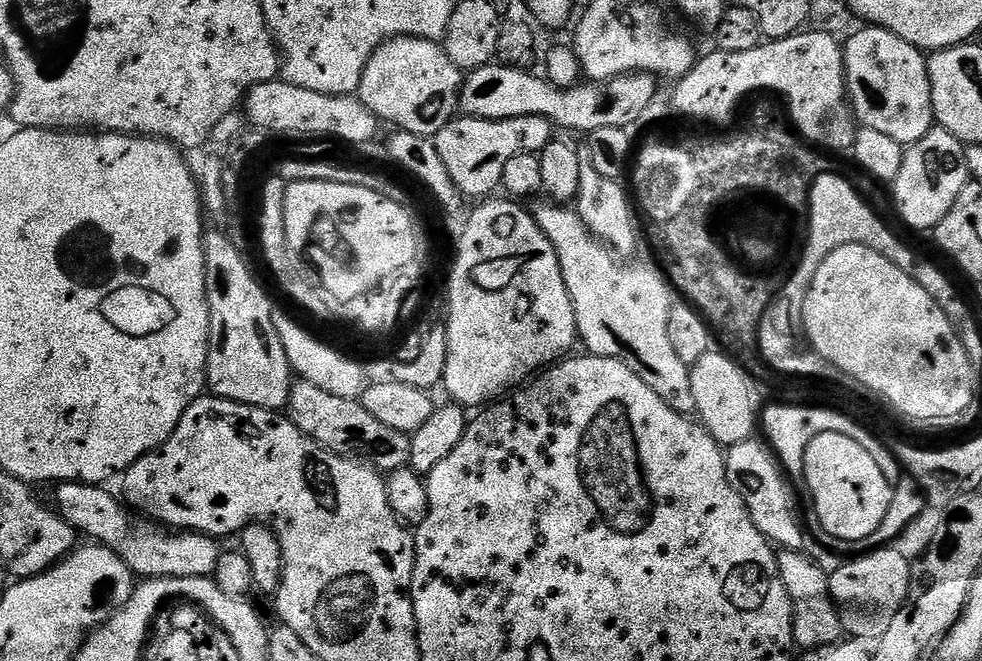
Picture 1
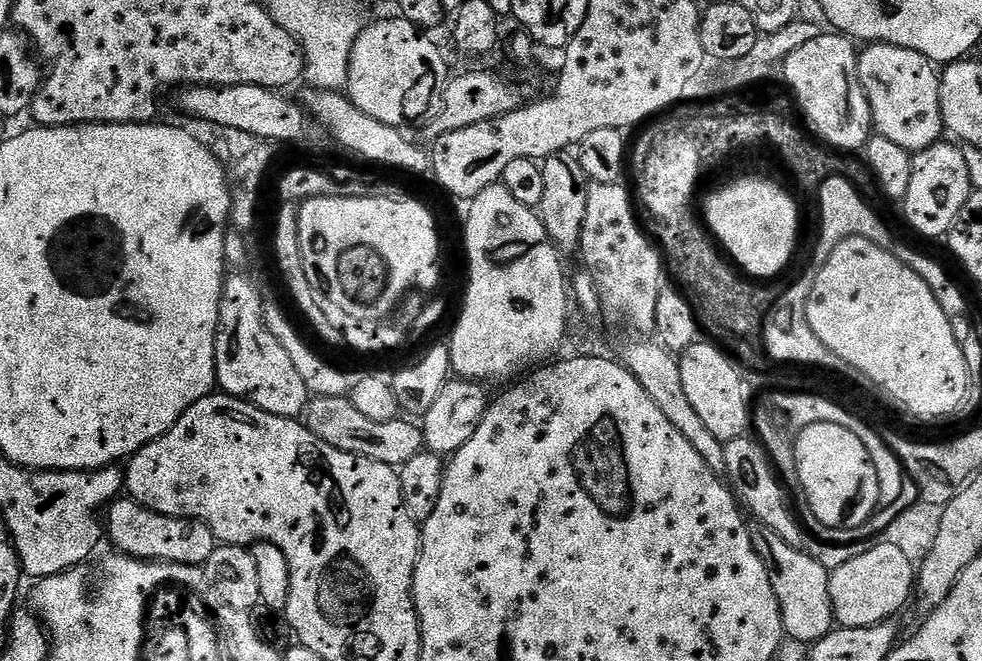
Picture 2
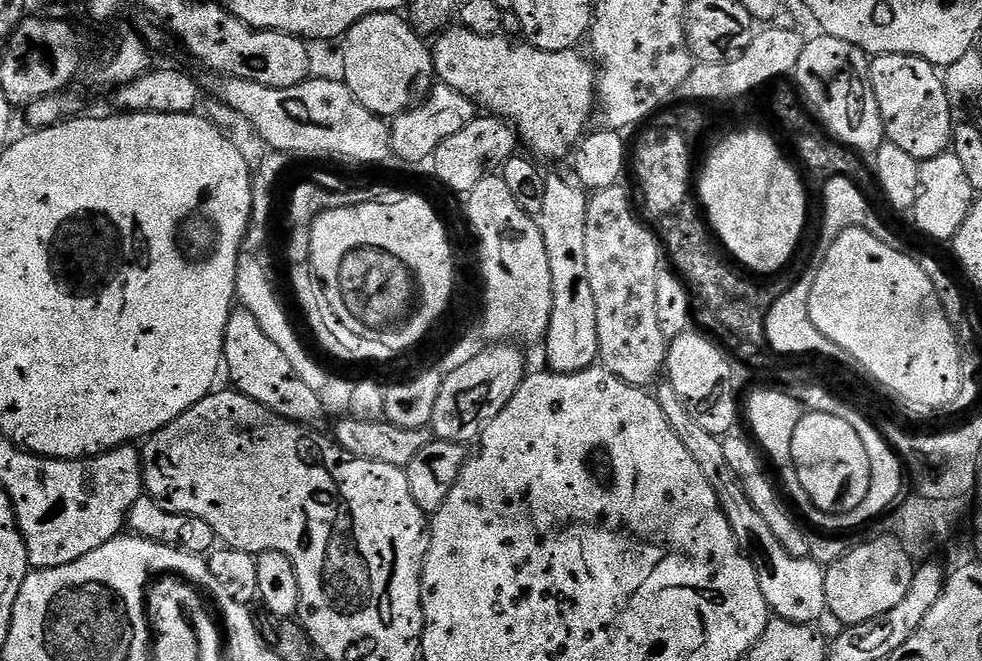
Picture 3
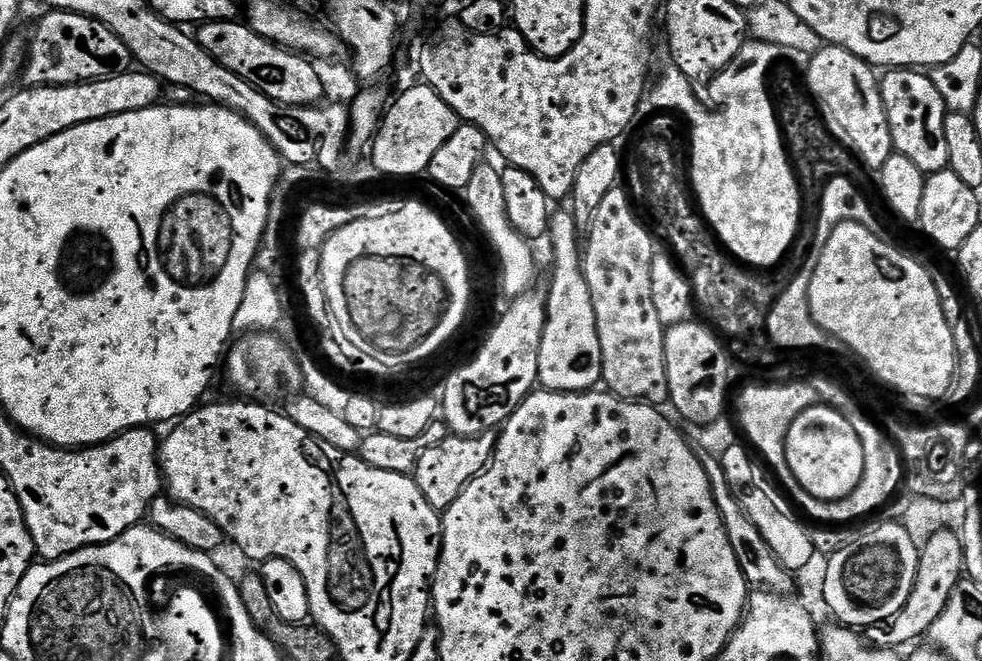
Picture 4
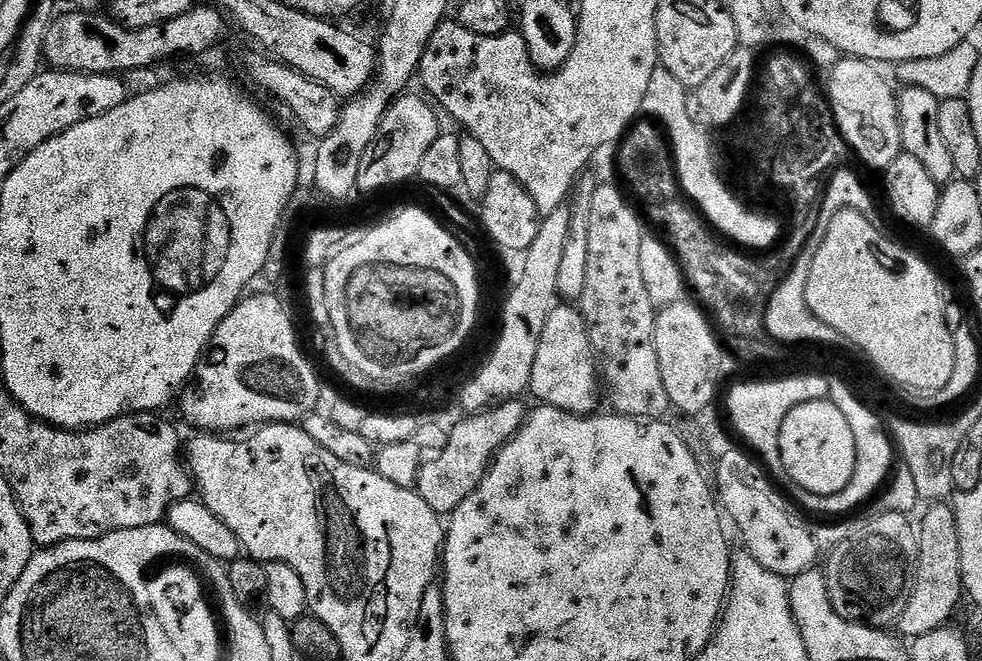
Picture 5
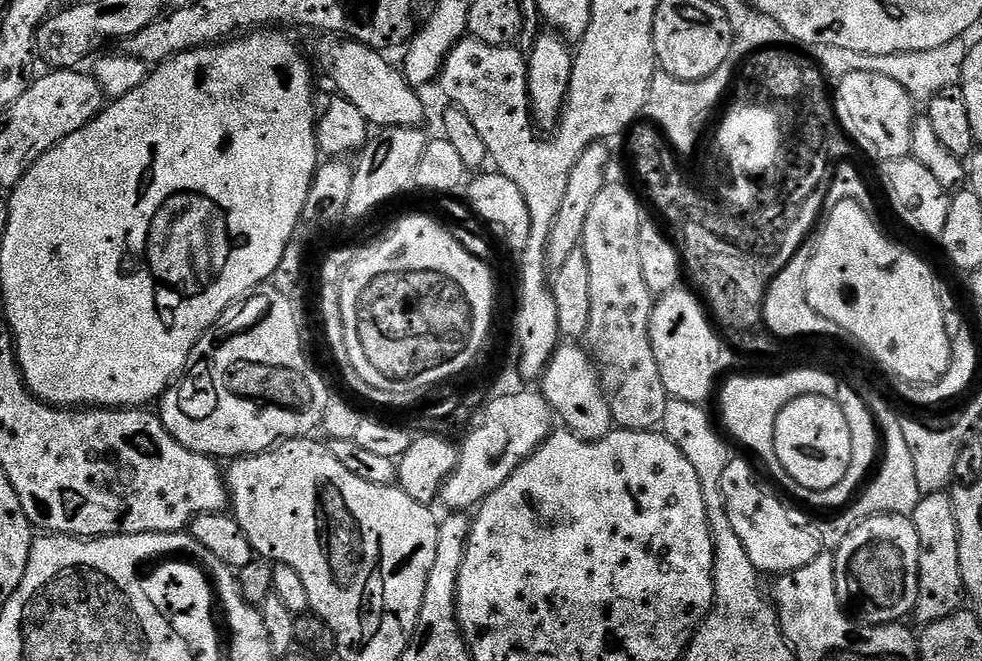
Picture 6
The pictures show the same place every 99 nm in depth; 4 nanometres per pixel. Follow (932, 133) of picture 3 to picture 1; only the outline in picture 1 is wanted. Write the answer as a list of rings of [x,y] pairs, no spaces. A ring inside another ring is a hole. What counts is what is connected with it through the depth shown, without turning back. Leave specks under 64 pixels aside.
[[[860,26],[843,41],[844,80],[848,83],[848,98],[852,106],[852,115],[863,127],[878,130],[894,142],[905,146],[917,144],[936,124],[934,102],[931,101],[930,74],[925,53],[898,38],[885,28]]]

